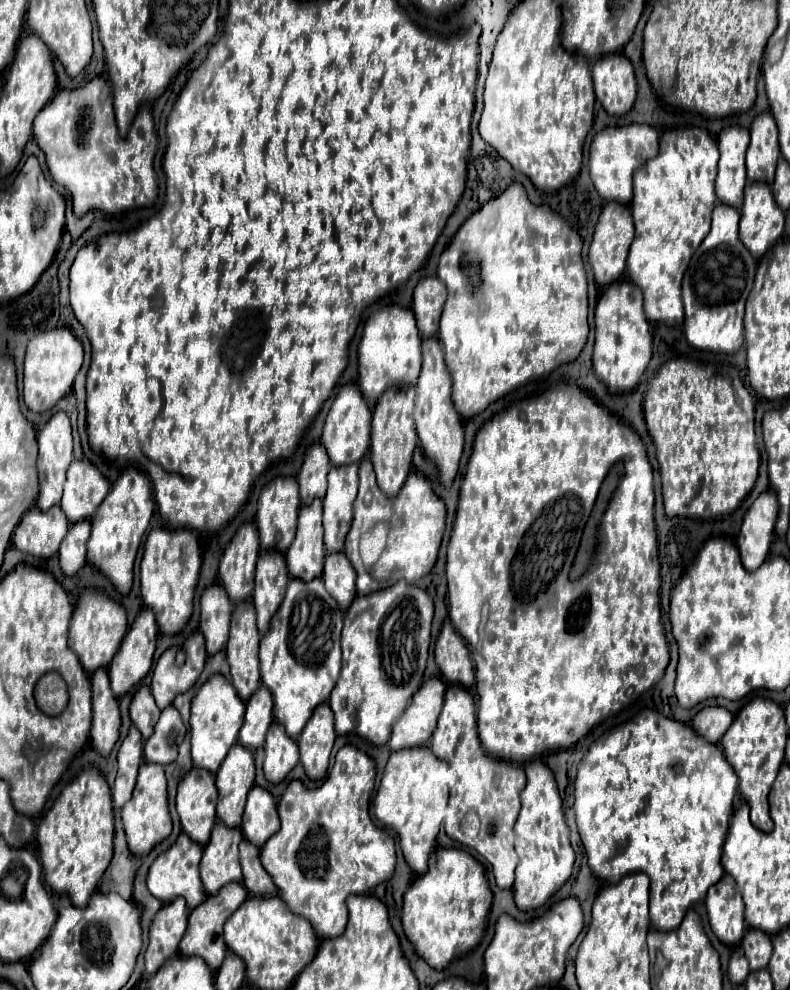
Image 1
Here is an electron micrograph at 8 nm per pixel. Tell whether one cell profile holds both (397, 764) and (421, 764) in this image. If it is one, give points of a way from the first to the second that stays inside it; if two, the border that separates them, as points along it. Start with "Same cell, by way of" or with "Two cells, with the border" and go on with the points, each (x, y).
Same cell, by way of (416, 776)

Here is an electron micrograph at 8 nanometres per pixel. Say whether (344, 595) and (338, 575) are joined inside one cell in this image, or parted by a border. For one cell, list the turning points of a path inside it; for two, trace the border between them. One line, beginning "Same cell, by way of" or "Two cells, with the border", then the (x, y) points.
Same cell, by way of (336, 591), (331, 582)

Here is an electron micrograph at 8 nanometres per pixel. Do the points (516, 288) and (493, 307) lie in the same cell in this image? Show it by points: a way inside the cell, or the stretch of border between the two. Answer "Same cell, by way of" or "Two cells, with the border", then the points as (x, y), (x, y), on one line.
Same cell, by way of (513, 308)

